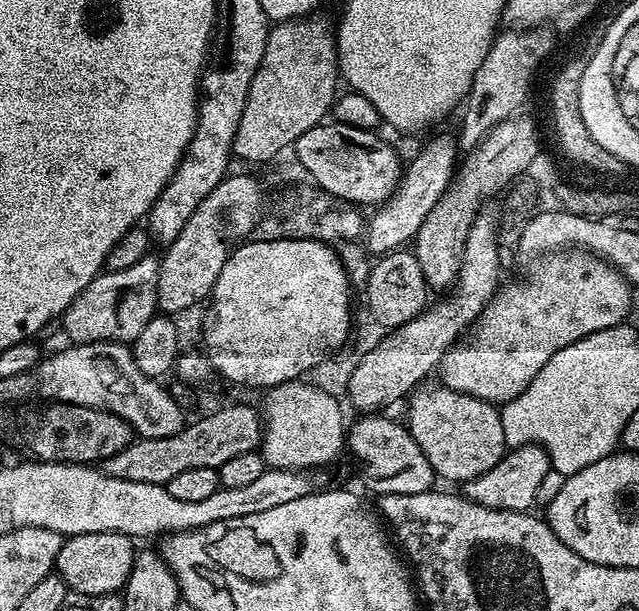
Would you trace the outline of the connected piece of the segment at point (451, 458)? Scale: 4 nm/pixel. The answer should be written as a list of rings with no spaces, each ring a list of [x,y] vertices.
[[[423,386],[410,397],[405,427],[429,458],[436,477],[466,482],[475,480],[485,470],[493,470],[508,451],[505,430],[501,430],[499,408],[487,400],[461,394],[452,388]]]

